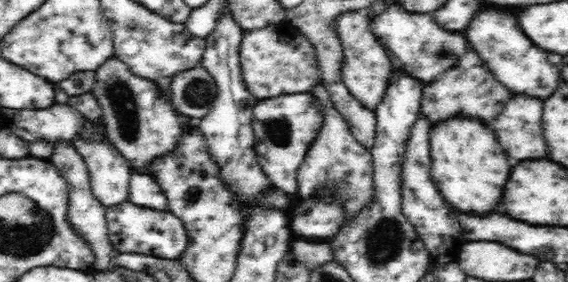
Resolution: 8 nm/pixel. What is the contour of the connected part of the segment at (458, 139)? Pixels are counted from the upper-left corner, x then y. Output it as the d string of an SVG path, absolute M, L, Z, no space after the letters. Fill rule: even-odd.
M448 121L436 133L430 133L430 171L442 197L464 213L490 213L500 203L504 185L510 175L506 153L500 149L496 135L482 121Z

